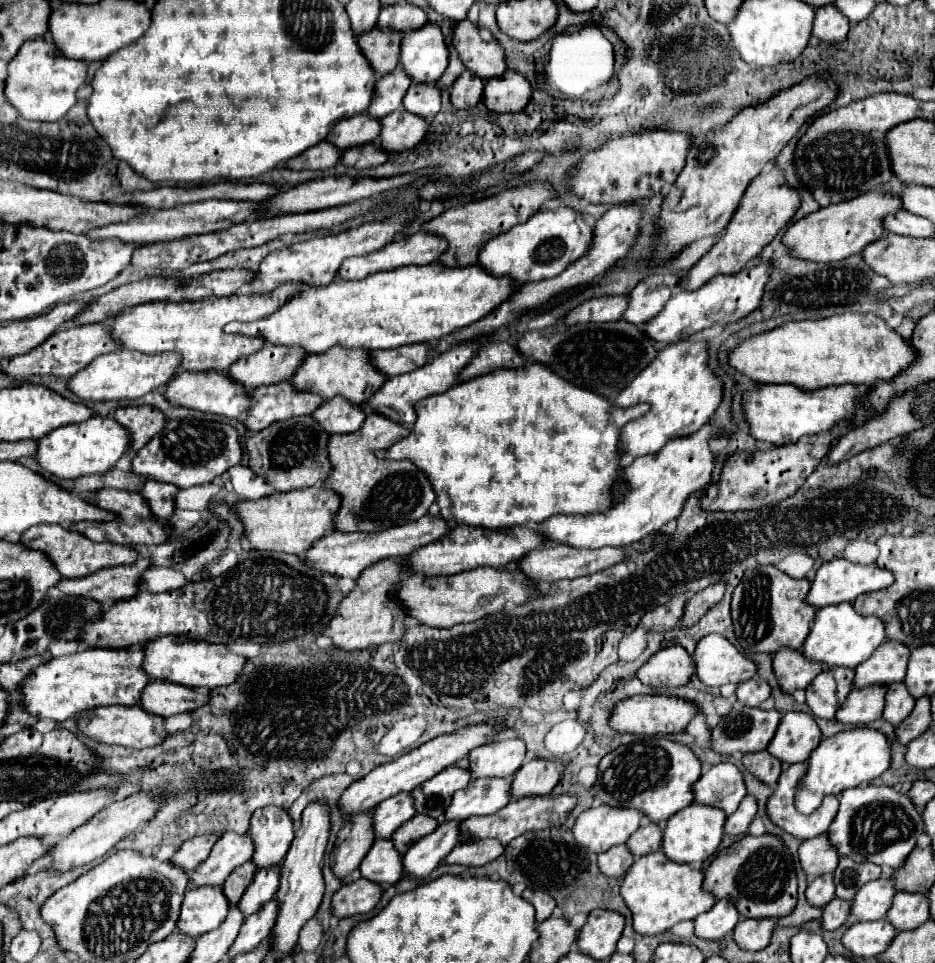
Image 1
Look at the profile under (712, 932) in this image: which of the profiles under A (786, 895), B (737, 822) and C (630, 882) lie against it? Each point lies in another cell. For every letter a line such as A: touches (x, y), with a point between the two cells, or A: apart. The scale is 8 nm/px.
A: touches (732, 905)
B: apart
C: touches (706, 910)

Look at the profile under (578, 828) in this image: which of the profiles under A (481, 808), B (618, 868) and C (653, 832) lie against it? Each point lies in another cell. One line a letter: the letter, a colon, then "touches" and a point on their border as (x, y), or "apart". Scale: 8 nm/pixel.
A: apart
B: touches (609, 848)
C: touches (634, 830)

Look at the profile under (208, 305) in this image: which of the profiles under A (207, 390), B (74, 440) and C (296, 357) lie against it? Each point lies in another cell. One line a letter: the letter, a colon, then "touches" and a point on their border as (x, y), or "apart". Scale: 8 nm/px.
A: touches (204, 370)
B: apart
C: touches (245, 356)

